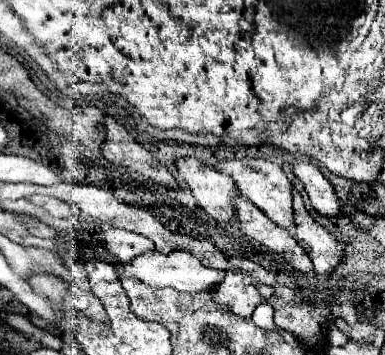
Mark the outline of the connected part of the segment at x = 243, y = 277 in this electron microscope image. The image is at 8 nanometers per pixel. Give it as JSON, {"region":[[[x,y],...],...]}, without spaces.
{"region":[[[228,257],[228,261],[232,267],[240,269],[240,273],[230,273],[228,269],[224,281],[218,283],[218,287],[214,287],[212,291],[214,301],[224,307],[230,307],[230,311],[234,311],[238,317],[248,319],[252,317],[256,305],[262,303],[262,295],[256,289],[260,281],[258,271],[262,271],[262,267],[256,265],[254,261],[238,257]]]}

